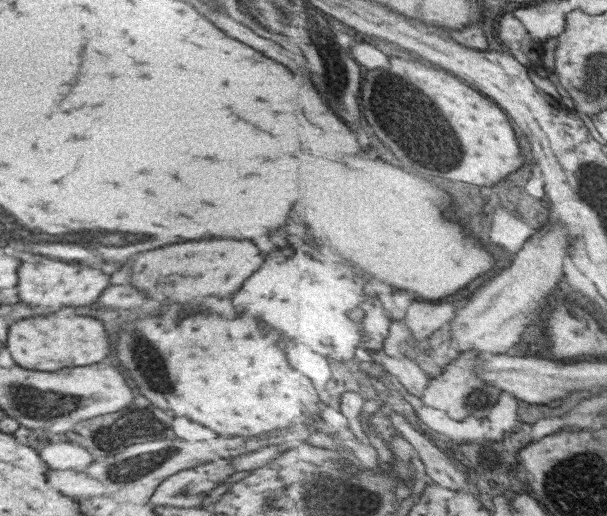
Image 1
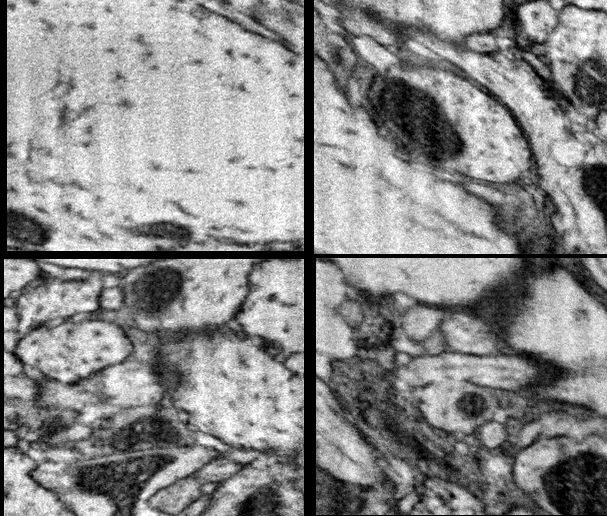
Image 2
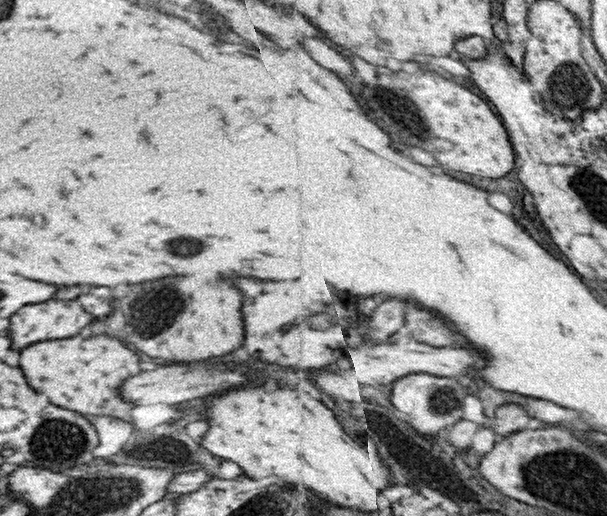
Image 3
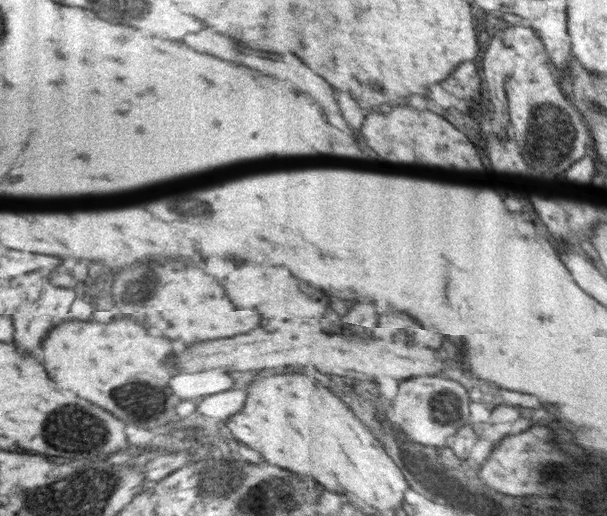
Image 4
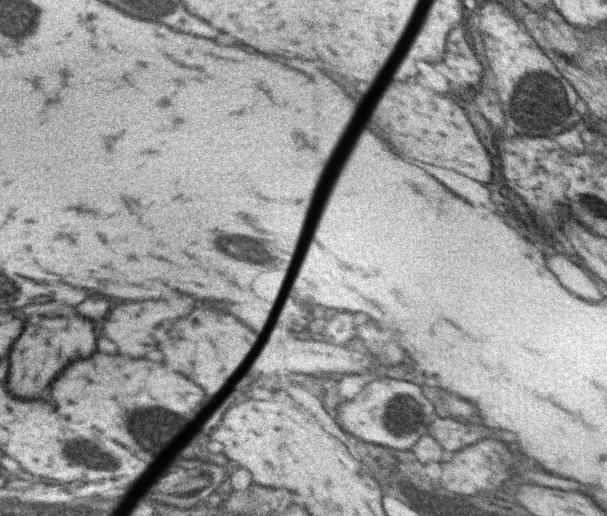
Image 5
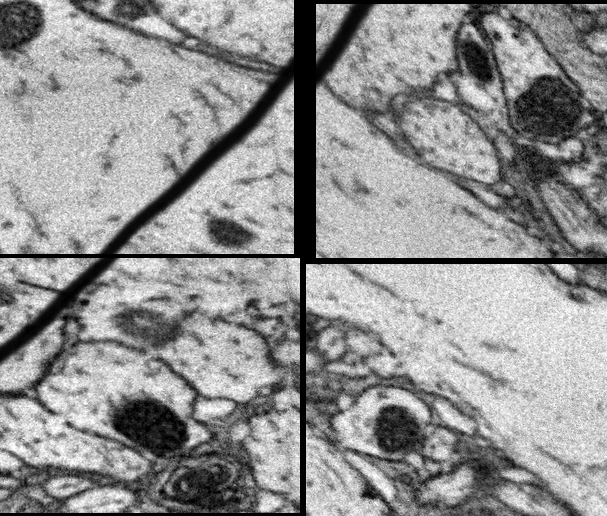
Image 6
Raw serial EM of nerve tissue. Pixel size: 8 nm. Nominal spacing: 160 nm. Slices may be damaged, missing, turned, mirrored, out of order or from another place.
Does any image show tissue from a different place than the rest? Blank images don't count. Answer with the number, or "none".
none

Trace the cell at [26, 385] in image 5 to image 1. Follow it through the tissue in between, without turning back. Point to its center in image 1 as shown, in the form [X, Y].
[49, 283]

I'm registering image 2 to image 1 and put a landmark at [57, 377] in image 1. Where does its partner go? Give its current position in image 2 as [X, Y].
[61, 378]

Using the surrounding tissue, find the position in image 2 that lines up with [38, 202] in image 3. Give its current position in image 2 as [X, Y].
[42, 183]

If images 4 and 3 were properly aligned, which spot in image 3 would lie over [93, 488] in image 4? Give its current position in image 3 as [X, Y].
[83, 505]

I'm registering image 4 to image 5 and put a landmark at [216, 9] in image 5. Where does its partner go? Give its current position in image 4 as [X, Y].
[190, 19]

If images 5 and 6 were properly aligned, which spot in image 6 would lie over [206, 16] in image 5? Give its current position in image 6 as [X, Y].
[192, 13]

